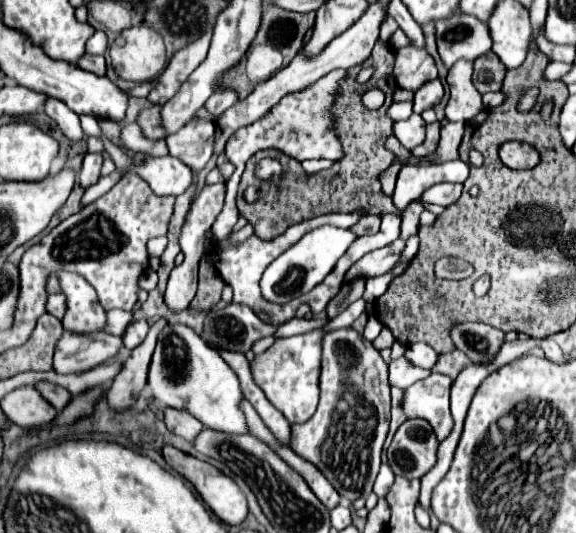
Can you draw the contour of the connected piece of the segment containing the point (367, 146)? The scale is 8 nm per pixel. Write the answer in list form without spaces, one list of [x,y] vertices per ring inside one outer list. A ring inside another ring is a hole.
[[[376,42],[366,66],[360,66],[360,68],[356,66],[356,68],[348,70],[348,76],[340,82],[340,94],[336,98],[334,114],[336,114],[338,136],[344,146],[344,158],[338,160],[330,170],[322,170],[318,174],[306,174],[298,160],[292,160],[286,154],[276,154],[276,156],[270,154],[270,158],[276,158],[284,166],[282,182],[272,184],[272,186],[262,184],[260,198],[256,202],[248,204],[244,200],[244,190],[250,186],[250,178],[254,174],[256,164],[246,164],[246,170],[242,174],[240,188],[238,188],[238,210],[254,226],[254,232],[258,238],[272,240],[272,238],[280,236],[282,232],[286,232],[288,226],[292,226],[292,224],[298,224],[298,222],[304,222],[304,220],[310,220],[314,216],[322,216],[328,212],[358,212],[358,210],[362,210],[364,214],[374,214],[374,216],[394,214],[394,212],[398,214],[392,198],[382,194],[382,186],[380,186],[380,174],[394,162],[394,154],[386,148],[388,136],[394,136],[394,128],[392,128],[394,122],[388,116],[388,106],[392,104],[392,94],[398,88],[396,78],[392,74],[394,50]],[[366,66],[372,66],[374,74],[366,84],[358,84],[356,76]],[[370,88],[380,88],[386,94],[386,102],[380,110],[368,110],[362,104],[362,94]]]

